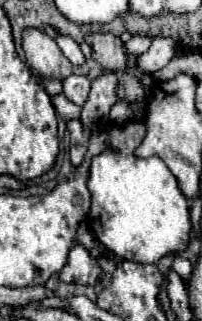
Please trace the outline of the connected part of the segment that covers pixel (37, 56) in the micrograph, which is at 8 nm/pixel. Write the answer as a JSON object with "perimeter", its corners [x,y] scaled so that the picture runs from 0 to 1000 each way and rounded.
{"perimeter":[[[163,81],[124,87],[104,143],[134,199],[203,237],[262,237],[312,249],[351,231],[411,231],[441,249],[470,249],[500,231],[500,206],[460,181],[441,181],[411,206],[361,206],[223,93]]]}

